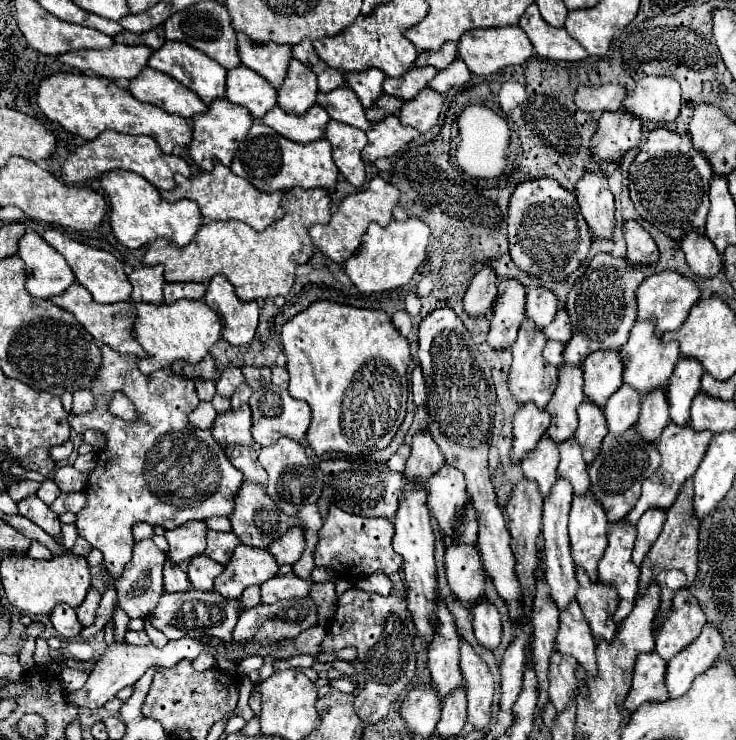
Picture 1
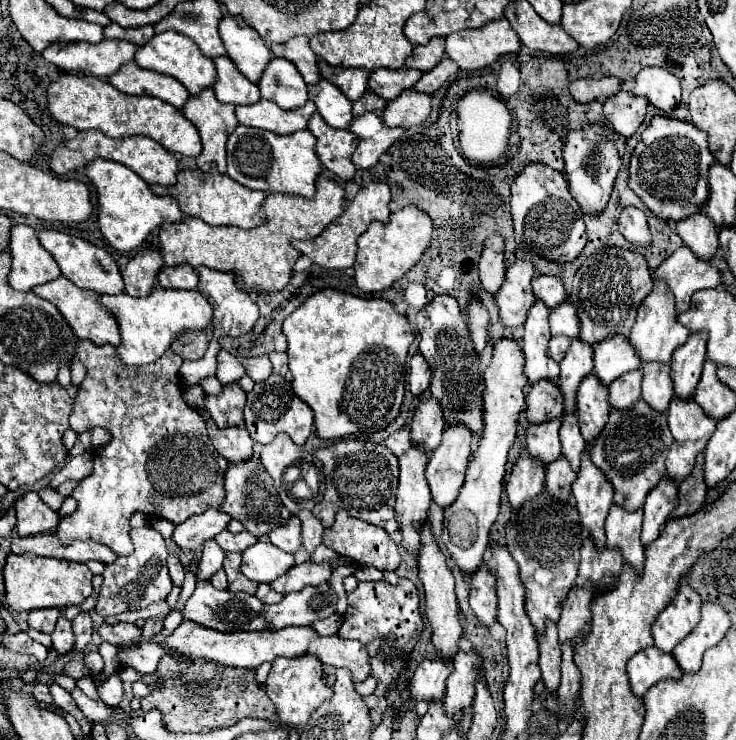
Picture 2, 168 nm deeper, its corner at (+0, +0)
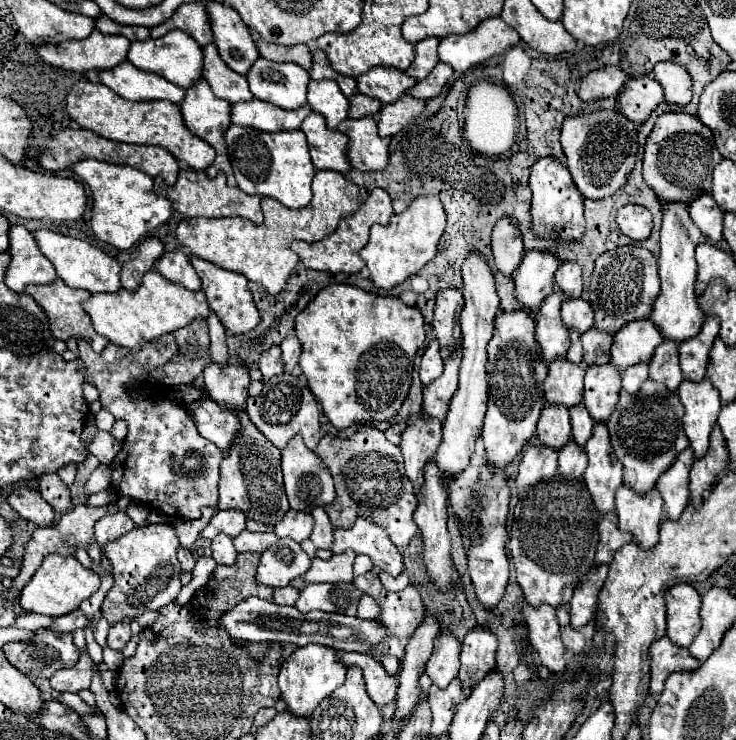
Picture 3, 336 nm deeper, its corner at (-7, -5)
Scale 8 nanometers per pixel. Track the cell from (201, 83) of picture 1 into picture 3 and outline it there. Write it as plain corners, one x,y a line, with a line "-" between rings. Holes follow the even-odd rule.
170,31
158,39
146,39
146,41
132,41
130,45
130,53
126,55
126,59
136,65
138,69
144,71
152,71
162,75
164,79
168,79
174,85
180,85
184,89
188,89
196,79
202,77
202,49
200,45
182,31

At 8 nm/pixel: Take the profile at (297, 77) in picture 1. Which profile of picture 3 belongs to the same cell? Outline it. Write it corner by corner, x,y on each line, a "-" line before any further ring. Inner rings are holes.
254,61
246,73
250,91
256,99
274,103
282,109
298,109
306,105
308,71
294,63

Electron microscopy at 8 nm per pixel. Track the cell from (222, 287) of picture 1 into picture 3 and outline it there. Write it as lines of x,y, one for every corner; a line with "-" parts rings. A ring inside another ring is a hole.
190,255
190,263
196,269
198,277
202,279
202,291
206,293
210,309
218,313
226,331
240,335
240,333
254,329
260,323
260,315
258,315
258,309
254,305
252,293
248,289
248,279
244,275
234,273
234,271
226,271
226,269
222,269
210,261
204,261
200,257
194,257
194,255

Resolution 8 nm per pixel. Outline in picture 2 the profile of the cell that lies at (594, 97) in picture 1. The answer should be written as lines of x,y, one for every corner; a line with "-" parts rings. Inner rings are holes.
611,76
599,78
599,80
581,78
581,80
575,80
569,86
569,90
571,90
571,96
575,98
575,102
591,104
593,100
615,96
615,92
621,90
621,82
617,78
611,78

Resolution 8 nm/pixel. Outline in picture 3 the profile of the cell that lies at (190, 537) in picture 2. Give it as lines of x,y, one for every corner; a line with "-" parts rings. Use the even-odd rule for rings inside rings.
226,509
226,511
218,511
210,519
206,529
202,531
202,537
214,539
220,533
226,533
230,537
238,537
238,533
242,533
244,529
246,529
246,515
240,509

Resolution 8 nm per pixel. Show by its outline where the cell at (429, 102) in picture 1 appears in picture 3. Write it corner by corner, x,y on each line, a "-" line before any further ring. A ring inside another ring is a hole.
402,95
398,101
390,105
382,105
378,111
378,135
390,137
396,135
412,117
424,111
424,101
418,101
410,95

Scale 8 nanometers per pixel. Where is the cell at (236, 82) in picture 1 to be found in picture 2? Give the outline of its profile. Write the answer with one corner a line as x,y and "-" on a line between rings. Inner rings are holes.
215,58
217,66
217,82
213,86
215,96
223,104
235,104
235,106
251,106
261,100
259,86
247,80
235,64
227,58

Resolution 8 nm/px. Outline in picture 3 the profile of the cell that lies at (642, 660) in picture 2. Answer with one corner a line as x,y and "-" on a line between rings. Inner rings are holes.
662,637
650,647
650,693
660,695
664,681
674,671
692,671
700,667
700,661
690,657
688,649
678,649
668,637

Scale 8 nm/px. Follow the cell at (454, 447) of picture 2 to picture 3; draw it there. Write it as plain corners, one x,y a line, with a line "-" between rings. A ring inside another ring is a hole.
470,251
468,257
462,263
462,279
464,279
464,309
460,313
460,325
462,325
462,365
460,365
460,383
458,389
450,401
448,415
442,423
442,443
438,447
438,453
434,461
438,467
448,473
446,483
450,475
456,475
468,467
470,455
474,453
474,443
482,433
482,423
486,415
486,401
488,401
488,383
486,383
486,345
494,331
494,317
500,309
500,299
496,293
496,281
492,275
492,269
482,259
478,251

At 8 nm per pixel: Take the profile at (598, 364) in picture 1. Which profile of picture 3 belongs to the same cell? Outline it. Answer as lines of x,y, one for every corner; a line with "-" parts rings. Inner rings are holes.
646,317
646,321
622,325
622,329
614,335
610,363
618,371
624,371
640,361
650,361
654,349
660,343
662,335
658,329
654,329
654,325
650,325
650,317

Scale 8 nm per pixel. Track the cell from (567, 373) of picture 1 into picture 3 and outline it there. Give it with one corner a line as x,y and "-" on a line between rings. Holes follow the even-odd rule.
588,329
586,333
580,335
582,345
584,345
584,359
580,367
588,369
590,365
604,365
610,361
610,345
614,337
610,333
602,333
600,329

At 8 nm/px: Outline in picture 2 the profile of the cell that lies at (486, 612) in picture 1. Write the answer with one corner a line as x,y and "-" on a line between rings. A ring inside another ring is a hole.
481,566
471,576
471,592
469,604
483,626
493,626
497,622
497,594
495,594
495,578
489,574
485,566

